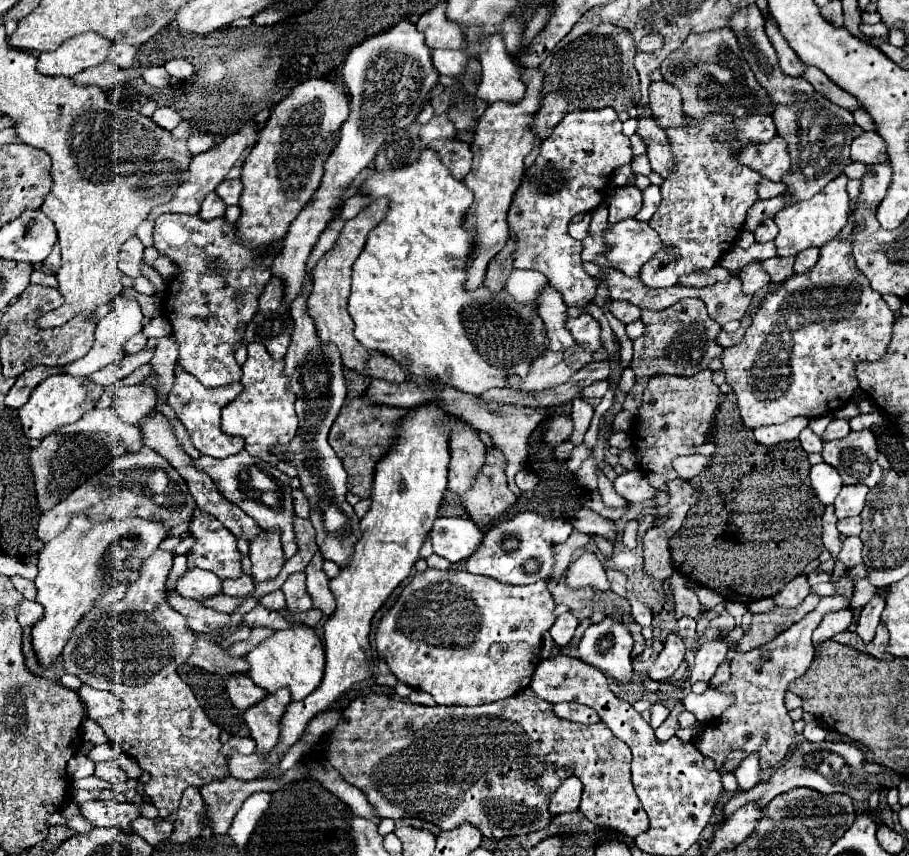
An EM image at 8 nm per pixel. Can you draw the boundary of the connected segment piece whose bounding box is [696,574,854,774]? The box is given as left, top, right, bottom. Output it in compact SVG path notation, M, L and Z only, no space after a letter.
M848 574L838 578L834 586L838 590L836 596L824 596L810 614L806 614L800 622L792 624L778 638L750 652L736 652L732 658L732 676L726 684L718 684L718 686L710 684L710 688L714 690L720 690L724 694L734 694L734 702L712 722L712 726L706 724L702 738L696 744L696 748L706 758L714 760L716 770L720 774L726 774L726 772L732 774L736 766L746 758L746 754L754 754L754 752L758 752L760 756L762 770L774 768L786 758L796 738L788 710L782 708L786 688L792 680L800 678L810 668L814 660L812 632L816 630L824 614L850 606L850 596L854 586Z

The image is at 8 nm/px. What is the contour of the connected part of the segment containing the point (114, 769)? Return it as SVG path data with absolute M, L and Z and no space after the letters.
M98 762L96 764L96 772L94 772L98 778L102 780L108 780L108 782L126 782L128 776L126 772L120 768L118 762Z

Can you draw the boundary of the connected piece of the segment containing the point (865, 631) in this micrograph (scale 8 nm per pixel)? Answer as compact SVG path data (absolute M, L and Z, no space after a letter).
M876 594L874 600L868 602L868 606L862 610L860 614L860 620L858 620L858 630L856 634L864 640L864 644L872 642L874 634L876 634L876 626L880 622L880 614L884 610L884 596L882 594Z

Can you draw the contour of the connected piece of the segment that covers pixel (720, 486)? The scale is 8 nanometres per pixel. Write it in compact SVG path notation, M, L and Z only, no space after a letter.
M734 392L724 396L712 432L718 452L712 456L710 466L692 478L692 484L700 490L700 502L688 512L682 528L670 538L672 562L674 570L684 574L688 580L718 590L726 600L748 606L760 598L776 596L792 578L804 572L808 562L822 554L820 518L826 506L816 498L816 494L812 494L808 482L810 462L800 442L790 440L774 446L758 444L752 430L742 424Z

